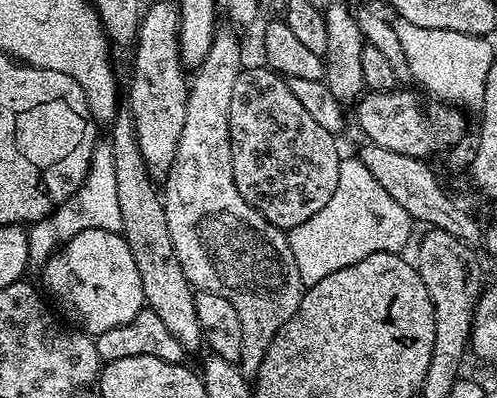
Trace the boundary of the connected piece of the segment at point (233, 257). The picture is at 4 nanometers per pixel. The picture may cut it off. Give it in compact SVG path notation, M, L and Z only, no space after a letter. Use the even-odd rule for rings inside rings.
M217 30L210 53L206 53L206 61L202 61L202 65L190 75L186 125L182 125L182 137L178 137L174 165L162 180L162 198L170 241L184 276L196 291L218 293L218 297L226 297L238 312L238 321L242 324L242 353L238 366L243 375L252 377L260 368L262 357L266 357L266 349L270 341L274 341L278 329L294 317L300 304L302 284L287 234L252 208L235 185L227 121L230 117L230 93L241 70L239 37L232 31Z

